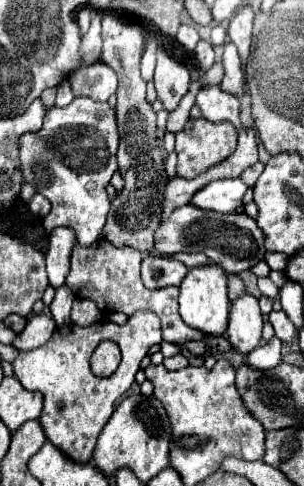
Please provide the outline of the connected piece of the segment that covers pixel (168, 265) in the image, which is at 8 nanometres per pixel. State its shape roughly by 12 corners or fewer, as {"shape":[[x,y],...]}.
{"shape":[[147,255],[141,279],[147,289],[179,285],[187,267],[169,257]]}

